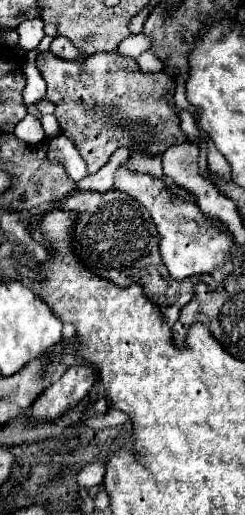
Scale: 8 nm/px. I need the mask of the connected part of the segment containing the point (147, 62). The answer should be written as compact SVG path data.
M148 50L136 58L138 67L144 72L160 72L163 71L163 63L159 58Z

